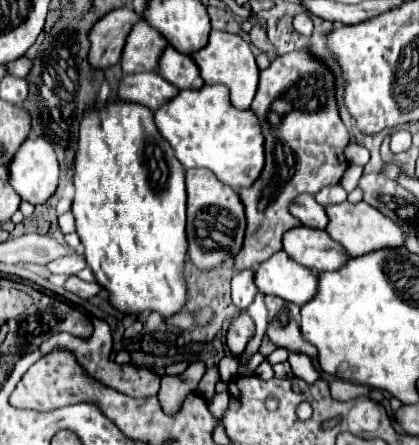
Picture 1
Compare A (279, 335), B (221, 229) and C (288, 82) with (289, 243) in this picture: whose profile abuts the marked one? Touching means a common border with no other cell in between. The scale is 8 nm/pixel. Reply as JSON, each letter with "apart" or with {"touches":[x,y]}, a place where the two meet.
{"A":"apart","B":"apart","C":{"touches":[287,231]}}

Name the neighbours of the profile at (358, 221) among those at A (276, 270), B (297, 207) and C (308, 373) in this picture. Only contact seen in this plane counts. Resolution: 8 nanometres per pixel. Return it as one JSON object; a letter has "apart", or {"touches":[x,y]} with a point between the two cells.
{"A":"apart","B":{"touches":[327,218]},"C":"apart"}

